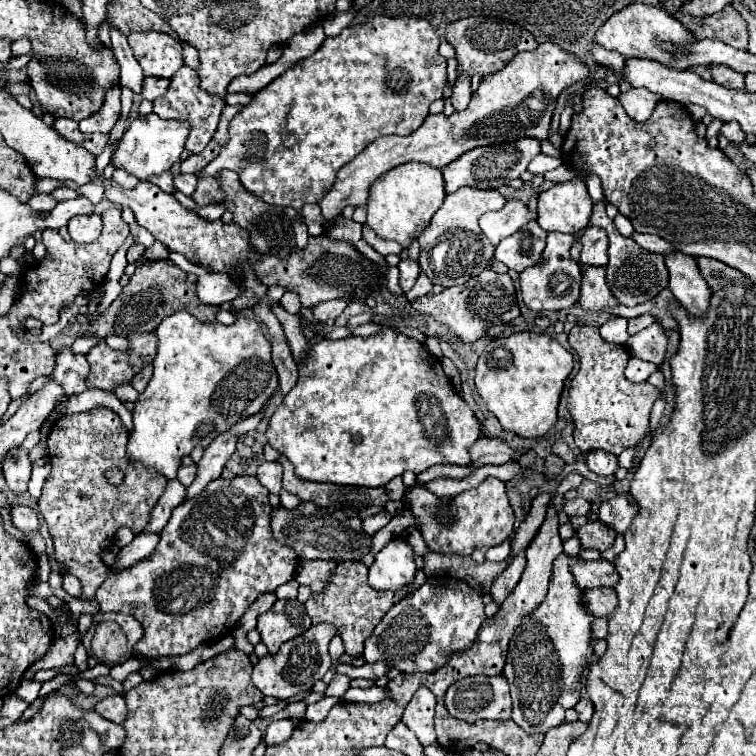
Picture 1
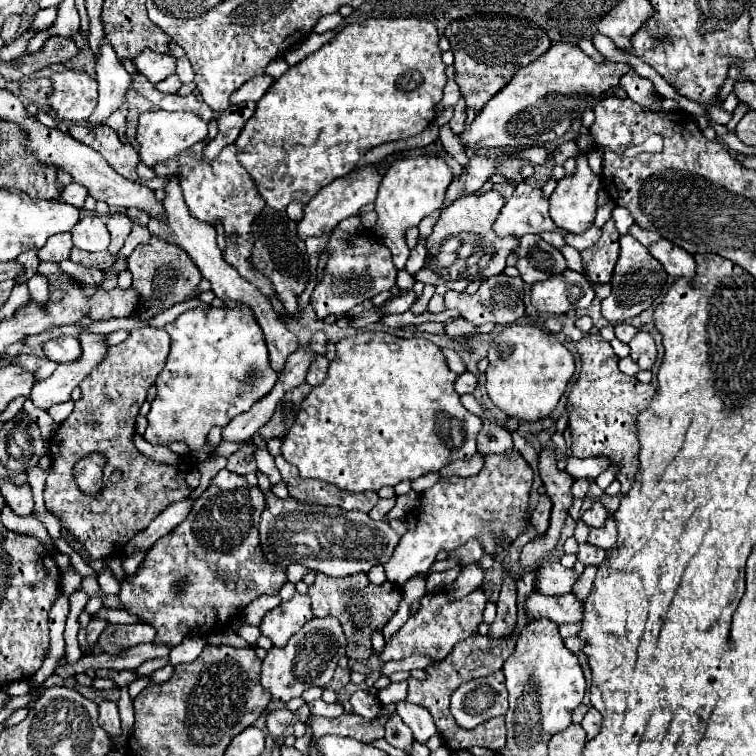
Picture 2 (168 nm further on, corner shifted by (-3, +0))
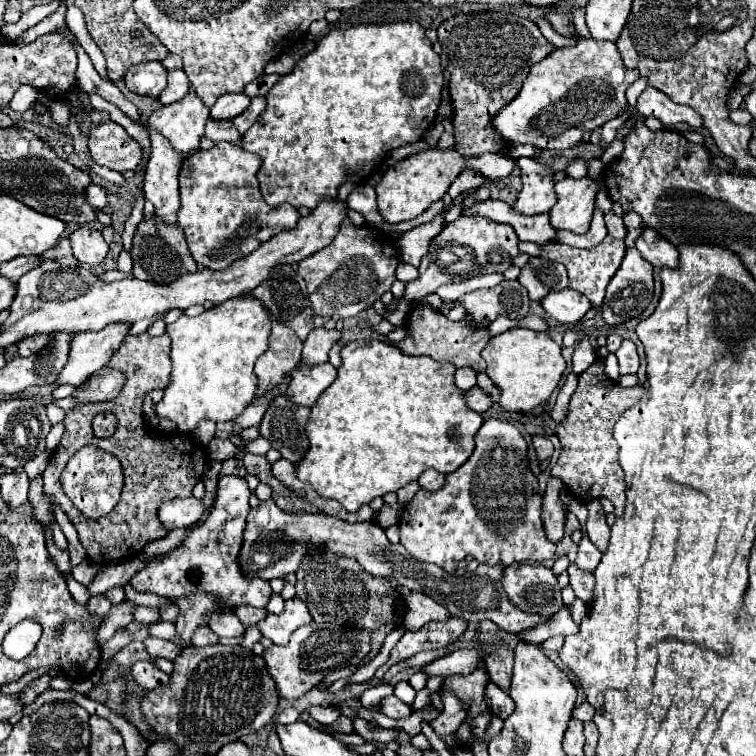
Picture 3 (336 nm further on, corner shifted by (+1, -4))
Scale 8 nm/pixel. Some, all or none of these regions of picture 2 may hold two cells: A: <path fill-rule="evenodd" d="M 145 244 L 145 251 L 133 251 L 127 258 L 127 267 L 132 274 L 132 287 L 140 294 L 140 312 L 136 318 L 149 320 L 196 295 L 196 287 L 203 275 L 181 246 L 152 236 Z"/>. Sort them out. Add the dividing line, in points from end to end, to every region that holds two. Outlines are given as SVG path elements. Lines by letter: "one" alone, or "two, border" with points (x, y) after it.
A: one

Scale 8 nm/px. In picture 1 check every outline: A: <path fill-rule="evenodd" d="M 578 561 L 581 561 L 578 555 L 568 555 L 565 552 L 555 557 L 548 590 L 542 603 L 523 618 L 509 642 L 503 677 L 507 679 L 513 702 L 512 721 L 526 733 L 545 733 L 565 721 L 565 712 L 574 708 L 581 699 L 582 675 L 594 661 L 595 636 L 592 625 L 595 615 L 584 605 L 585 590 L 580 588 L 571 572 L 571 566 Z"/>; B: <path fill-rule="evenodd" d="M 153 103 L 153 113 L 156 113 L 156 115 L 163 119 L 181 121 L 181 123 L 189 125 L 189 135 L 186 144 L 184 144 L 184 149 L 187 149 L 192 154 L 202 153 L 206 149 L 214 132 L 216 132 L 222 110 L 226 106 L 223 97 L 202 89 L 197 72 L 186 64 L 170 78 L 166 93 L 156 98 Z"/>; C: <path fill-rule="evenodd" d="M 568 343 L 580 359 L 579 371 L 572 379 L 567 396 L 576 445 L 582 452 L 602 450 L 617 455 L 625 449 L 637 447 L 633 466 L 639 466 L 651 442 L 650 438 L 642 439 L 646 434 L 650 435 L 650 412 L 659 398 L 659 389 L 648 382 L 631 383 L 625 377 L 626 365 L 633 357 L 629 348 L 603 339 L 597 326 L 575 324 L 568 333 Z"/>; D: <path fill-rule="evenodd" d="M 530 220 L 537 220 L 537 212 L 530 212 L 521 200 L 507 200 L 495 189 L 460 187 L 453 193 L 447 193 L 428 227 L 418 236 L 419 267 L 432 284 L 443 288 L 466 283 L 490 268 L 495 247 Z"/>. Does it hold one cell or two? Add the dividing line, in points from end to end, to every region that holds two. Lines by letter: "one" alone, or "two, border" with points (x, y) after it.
A: one
B: one
C: one
D: two, border (507, 200), (497, 210), (486, 211), (478, 219), (480, 232), (494, 247)

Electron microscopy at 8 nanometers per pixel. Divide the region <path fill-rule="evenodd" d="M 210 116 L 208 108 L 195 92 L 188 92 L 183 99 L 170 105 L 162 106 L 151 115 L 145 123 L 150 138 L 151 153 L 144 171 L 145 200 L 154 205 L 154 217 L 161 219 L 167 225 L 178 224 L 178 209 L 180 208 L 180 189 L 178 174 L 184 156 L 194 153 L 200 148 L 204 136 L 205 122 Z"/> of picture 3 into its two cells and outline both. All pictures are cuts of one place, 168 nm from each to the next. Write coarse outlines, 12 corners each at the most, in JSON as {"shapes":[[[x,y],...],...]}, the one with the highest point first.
{"shapes":[[[195,92],[145,126],[186,156],[200,148],[210,108]],[[148,130],[145,200],[154,217],[178,224],[178,174],[184,158]]]}

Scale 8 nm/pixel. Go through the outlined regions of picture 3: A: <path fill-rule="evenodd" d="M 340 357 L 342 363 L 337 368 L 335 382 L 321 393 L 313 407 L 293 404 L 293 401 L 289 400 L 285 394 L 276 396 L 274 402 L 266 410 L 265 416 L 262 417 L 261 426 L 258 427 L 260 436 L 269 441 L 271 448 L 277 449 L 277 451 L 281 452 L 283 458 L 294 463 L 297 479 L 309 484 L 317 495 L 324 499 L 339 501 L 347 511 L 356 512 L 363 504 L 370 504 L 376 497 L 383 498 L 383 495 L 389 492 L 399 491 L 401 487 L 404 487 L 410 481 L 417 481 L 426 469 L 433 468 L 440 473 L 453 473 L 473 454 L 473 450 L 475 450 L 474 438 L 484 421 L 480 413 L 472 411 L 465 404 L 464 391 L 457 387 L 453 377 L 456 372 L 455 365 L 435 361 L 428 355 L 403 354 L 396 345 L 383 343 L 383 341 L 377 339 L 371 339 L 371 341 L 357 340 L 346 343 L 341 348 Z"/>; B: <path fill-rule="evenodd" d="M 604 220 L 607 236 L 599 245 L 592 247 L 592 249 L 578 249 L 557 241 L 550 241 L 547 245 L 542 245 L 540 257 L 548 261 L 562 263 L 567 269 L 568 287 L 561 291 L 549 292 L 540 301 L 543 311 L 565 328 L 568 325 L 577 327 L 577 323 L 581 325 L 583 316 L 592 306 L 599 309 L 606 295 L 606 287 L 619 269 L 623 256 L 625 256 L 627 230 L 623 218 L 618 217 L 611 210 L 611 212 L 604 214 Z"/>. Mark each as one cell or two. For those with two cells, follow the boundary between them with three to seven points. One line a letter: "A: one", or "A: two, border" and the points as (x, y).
A: two, border (311, 408), (304, 427), (308, 449), (294, 464)
B: two, border (568, 286), (578, 290), (592, 305)

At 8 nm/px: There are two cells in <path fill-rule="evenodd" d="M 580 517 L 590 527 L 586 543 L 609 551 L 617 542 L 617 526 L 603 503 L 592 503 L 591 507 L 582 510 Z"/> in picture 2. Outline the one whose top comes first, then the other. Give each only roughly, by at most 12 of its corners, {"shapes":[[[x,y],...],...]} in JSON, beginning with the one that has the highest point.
{"shapes":[[[592,503],[580,517],[590,528],[600,528],[611,514],[603,503]],[[610,515],[605,525],[590,528],[586,543],[609,551],[617,542],[617,526]]]}

